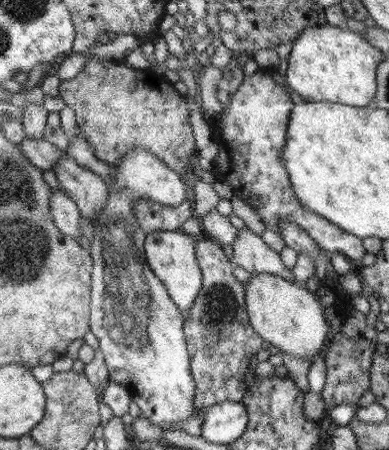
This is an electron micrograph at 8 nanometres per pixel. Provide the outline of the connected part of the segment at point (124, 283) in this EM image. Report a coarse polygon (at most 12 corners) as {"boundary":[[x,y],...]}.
{"boundary":[[146,149],[114,163],[90,245],[90,329],[154,425],[194,415],[184,319],[134,200],[187,186]]}

